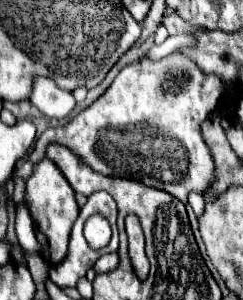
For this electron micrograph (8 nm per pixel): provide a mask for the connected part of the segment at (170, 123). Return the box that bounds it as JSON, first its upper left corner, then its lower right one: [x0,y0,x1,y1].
[17,52,227,204]

